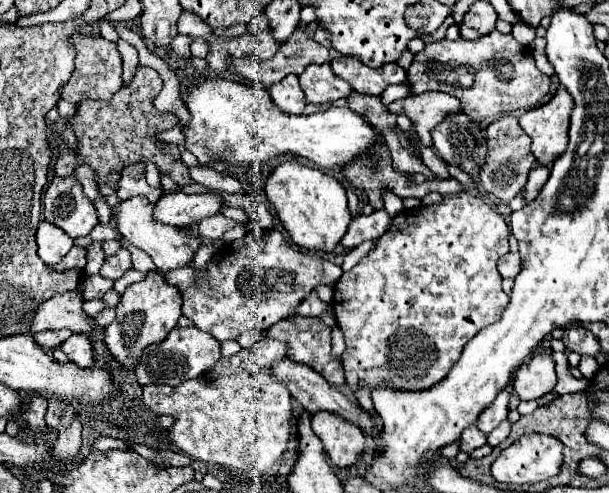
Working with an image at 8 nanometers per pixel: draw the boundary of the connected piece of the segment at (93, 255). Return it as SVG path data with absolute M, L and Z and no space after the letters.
M92 242L86 248L86 274L98 274L102 262L104 262L104 252L102 252L102 242Z

